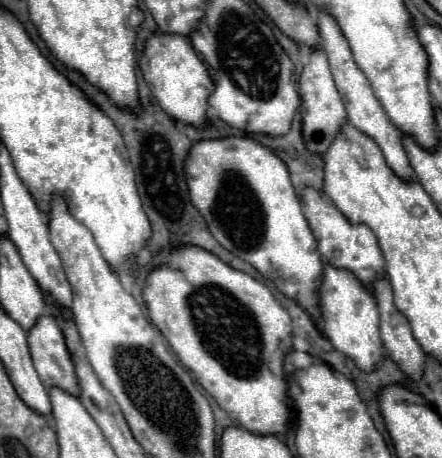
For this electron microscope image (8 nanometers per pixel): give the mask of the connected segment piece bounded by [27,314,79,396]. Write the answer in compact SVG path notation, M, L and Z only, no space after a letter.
M39 316L27 332L27 344L35 370L47 388L59 386L73 396L79 394L73 362L61 334L61 326L53 316Z

